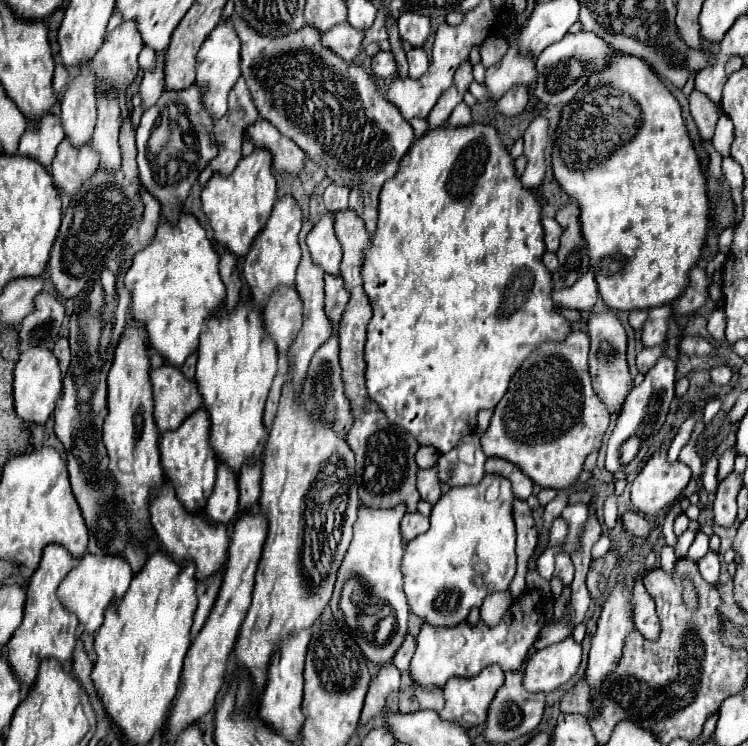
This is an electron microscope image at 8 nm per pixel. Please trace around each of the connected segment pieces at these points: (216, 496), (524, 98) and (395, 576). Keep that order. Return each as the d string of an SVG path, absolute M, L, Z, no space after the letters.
M218 464L218 478L216 478L216 486L212 496L208 498L206 504L206 514L222 524L232 524L234 516L238 512L238 482L234 478L234 474L230 472L228 466Z
M516 86L516 88L510 88L496 102L496 110L500 114L506 114L506 116L518 116L524 110L526 102L528 102L528 88L526 86Z
M362 506L358 510L358 522L354 524L354 538L352 538L352 544L350 544L350 548L346 552L346 558L344 558L342 566L340 566L336 588L334 588L334 594L332 594L332 600L330 600L332 614L340 622L342 620L342 610L338 608L338 602L340 602L342 588L344 588L344 584L346 584L346 580L350 576L358 576L360 580L366 582L368 592L372 596L376 596L378 600L382 600L384 604L388 604L394 610L396 622L398 622L398 630L392 634L392 638L388 640L388 644L376 646L376 644L370 644L366 640L358 640L358 646L362 648L364 656L370 662L378 664L378 666L386 664L386 662L390 662L394 658L396 650L402 646L404 636L408 632L408 614L410 614L410 608L408 608L408 602L406 602L406 596L404 596L404 574L402 574L404 542L402 542L402 534L400 534L400 520L404 516L404 510L406 508L402 508L402 506L396 506L396 508L390 508L390 510Z

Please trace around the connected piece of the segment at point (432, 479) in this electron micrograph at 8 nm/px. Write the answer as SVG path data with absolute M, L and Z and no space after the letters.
M428 468L428 470L418 472L418 492L420 492L422 500L426 500L430 504L438 502L438 498L442 496L442 486L436 476L436 468Z

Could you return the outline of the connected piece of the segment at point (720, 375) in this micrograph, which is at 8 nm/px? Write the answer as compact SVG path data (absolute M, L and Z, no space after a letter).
M714 366L714 368L708 370L708 374L710 374L710 380L712 380L716 386L724 386L724 384L728 384L730 378L732 378L732 370L730 370L728 366Z

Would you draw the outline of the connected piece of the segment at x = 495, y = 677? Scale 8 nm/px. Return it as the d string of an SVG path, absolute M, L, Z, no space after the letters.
M492 664L488 668L484 668L478 676L474 678L450 678L444 686L444 698L446 704L440 710L440 716L448 722L454 724L462 724L462 728L472 728L472 726L480 726L486 722L486 714L488 714L488 706L496 694L496 690L504 684L504 670L498 664Z

